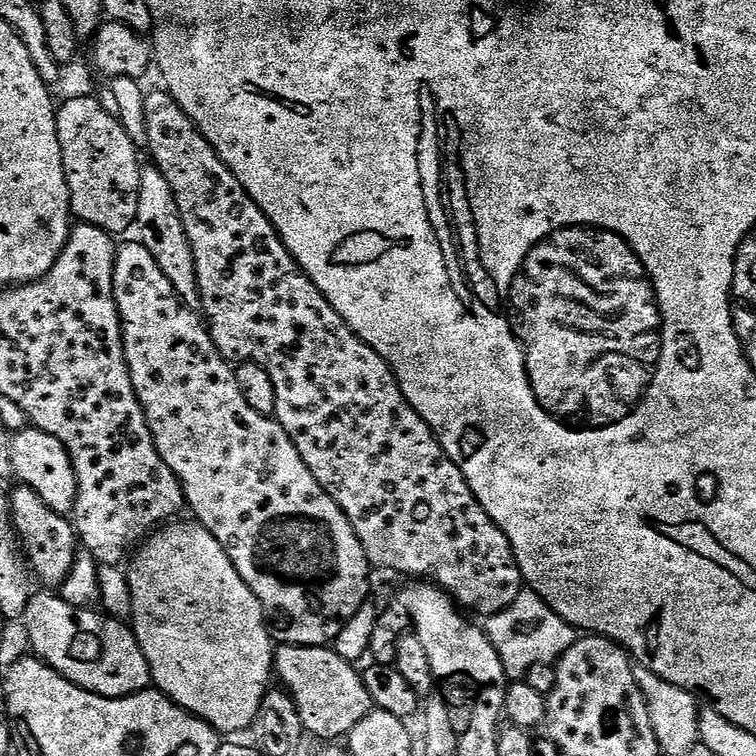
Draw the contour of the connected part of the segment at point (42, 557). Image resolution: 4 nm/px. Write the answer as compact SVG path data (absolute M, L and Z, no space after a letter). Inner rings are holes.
M16 486L11 489L12 525L16 527L16 534L28 557L29 565L35 575L45 580L45 585L63 585L78 555L78 533L73 521L63 512L56 512L46 501L27 486ZM77 544L77 548L76 548Z

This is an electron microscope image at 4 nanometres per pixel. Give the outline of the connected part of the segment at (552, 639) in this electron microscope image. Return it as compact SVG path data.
M525 590L509 608L487 617L486 631L492 645L500 651L509 677L524 678L535 664L559 661L565 650L577 640L577 629L569 624L538 593Z

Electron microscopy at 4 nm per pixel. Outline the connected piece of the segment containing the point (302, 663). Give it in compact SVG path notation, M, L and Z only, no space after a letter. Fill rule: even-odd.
M284 644L277 647L274 652L274 672L282 683L290 688L291 694L296 698L294 707L296 713L302 718L305 733L321 736L322 739L328 740L324 742L336 742L339 738L347 737L350 730L354 730L354 726L358 726L358 722L362 722L362 718L366 718L366 714L373 711L374 705L370 694L364 685L364 677L358 671L357 665L350 660L343 660L331 647L306 646L305 644Z

